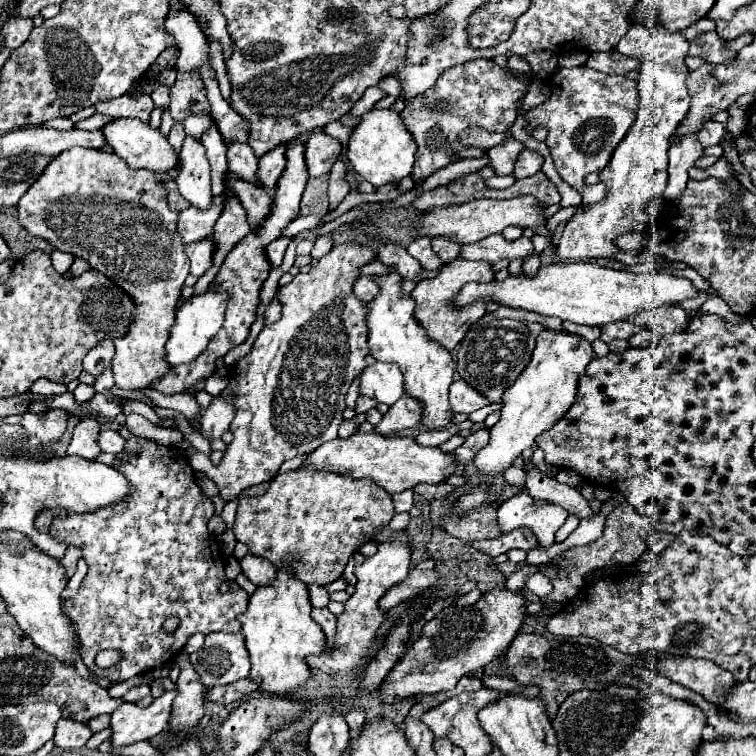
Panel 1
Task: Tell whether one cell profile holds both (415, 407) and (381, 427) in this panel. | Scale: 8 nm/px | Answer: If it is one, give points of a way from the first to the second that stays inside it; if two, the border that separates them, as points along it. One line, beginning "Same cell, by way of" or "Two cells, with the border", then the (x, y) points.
Same cell, by way of (417, 413)

